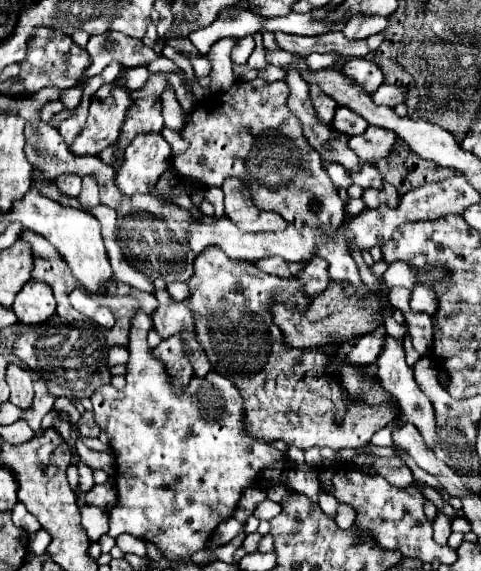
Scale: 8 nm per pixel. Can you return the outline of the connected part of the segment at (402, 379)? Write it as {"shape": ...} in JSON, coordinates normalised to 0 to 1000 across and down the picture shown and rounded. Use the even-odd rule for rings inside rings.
{"shape":[[[802,587],[802,608],[794,608],[794,622],[786,622],[782,639],[786,639],[782,660],[794,671],[794,678],[827,702],[840,737],[861,741],[865,751],[873,755],[873,762],[881,765],[886,783],[902,786],[911,779],[911,751],[906,751],[906,737],[902,737],[902,716],[898,716],[890,695],[869,681],[869,674],[861,667],[861,653],[857,653],[857,646],[840,632],[840,608],[832,604],[827,594]]]}

